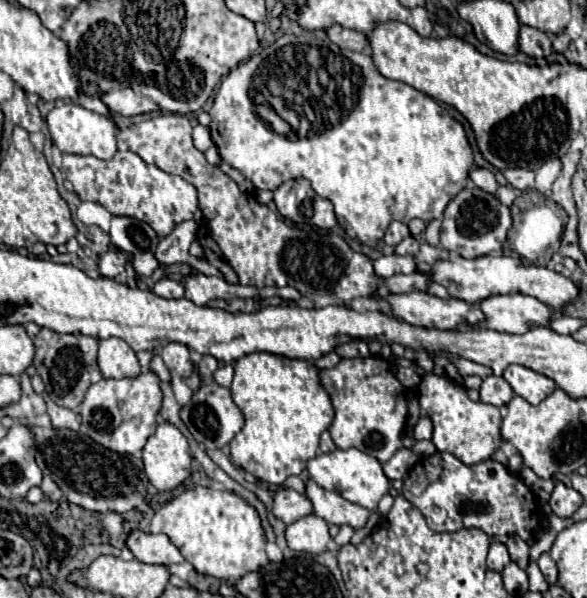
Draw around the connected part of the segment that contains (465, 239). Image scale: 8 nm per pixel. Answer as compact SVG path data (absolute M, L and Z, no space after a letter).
M463 189L445 209L441 227L441 245L443 249L455 251L465 259L489 255L501 249L509 227L511 227L509 207L501 205L495 195L489 195L481 189Z

